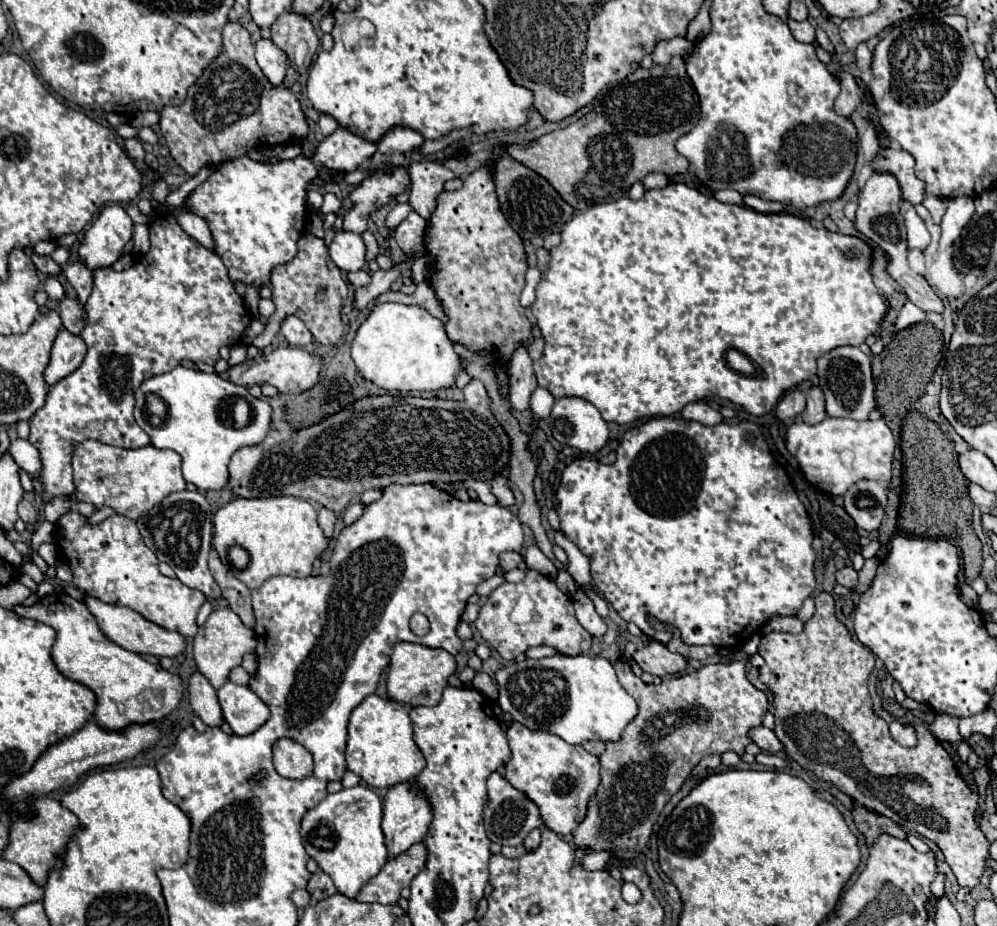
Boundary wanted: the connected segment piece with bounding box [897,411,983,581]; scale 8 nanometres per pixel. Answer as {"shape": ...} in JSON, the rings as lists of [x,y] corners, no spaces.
{"shape":[[[919,411],[907,413],[901,427],[903,449],[903,493],[899,511],[899,529],[915,537],[949,537],[959,543],[965,577],[973,581],[981,573],[981,541],[973,531],[971,515],[973,501],[967,493],[967,477],[961,473],[953,441],[939,429],[937,423]]]}

